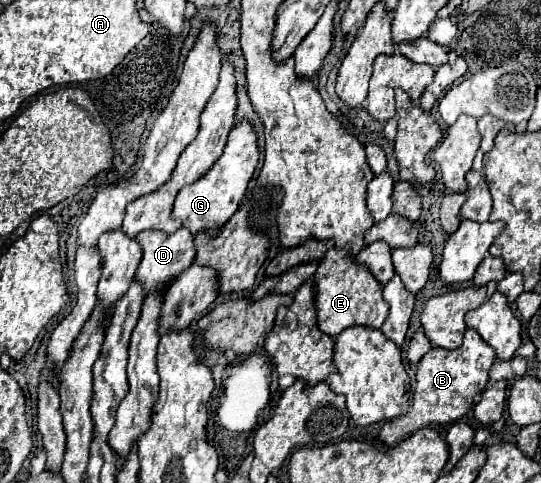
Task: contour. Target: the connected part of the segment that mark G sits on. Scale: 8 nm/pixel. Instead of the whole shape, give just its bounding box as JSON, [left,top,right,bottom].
[172,122,258,236]

